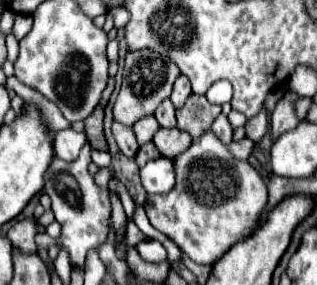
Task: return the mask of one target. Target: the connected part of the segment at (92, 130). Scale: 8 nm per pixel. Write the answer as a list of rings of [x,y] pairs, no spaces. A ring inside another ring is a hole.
[[[113,80],[105,88],[105,94],[103,94],[105,102],[99,102],[97,110],[93,110],[93,114],[89,118],[85,118],[85,134],[87,134],[91,148],[95,148],[95,150],[107,150],[107,142],[105,142],[105,136],[103,136],[103,110],[107,106],[111,90],[113,90]]]

